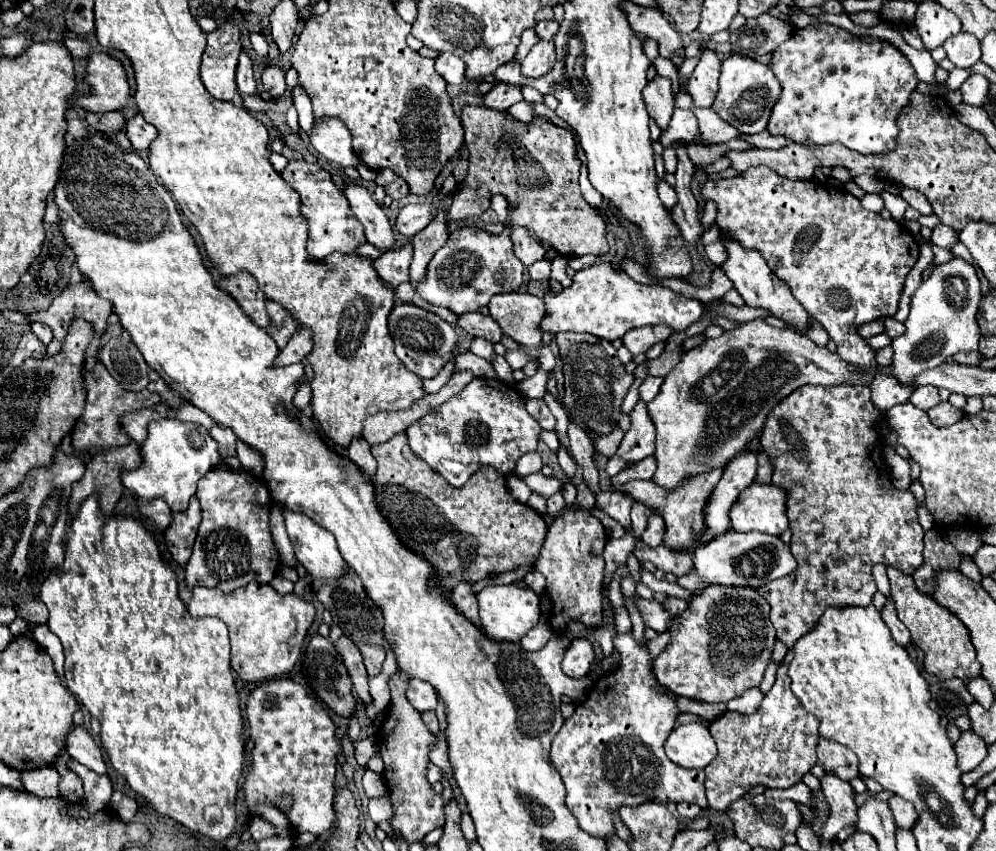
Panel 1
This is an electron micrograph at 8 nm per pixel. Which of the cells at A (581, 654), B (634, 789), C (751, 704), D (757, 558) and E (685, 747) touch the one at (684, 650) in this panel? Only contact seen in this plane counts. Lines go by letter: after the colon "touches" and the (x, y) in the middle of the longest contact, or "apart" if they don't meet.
A: apart
B: touches (661, 683)
C: touches (742, 693)
D: touches (717, 584)
E: apart

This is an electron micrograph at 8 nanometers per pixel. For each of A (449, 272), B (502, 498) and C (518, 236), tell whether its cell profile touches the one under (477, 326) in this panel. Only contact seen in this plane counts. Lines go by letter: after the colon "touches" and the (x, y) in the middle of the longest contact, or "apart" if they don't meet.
A: touches (468, 312)
B: apart
C: apart

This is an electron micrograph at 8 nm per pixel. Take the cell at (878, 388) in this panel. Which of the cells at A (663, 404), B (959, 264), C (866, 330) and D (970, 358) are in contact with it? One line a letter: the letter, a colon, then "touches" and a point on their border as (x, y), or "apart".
A: touches (877, 372)
B: touches (899, 384)
C: apart
D: apart

